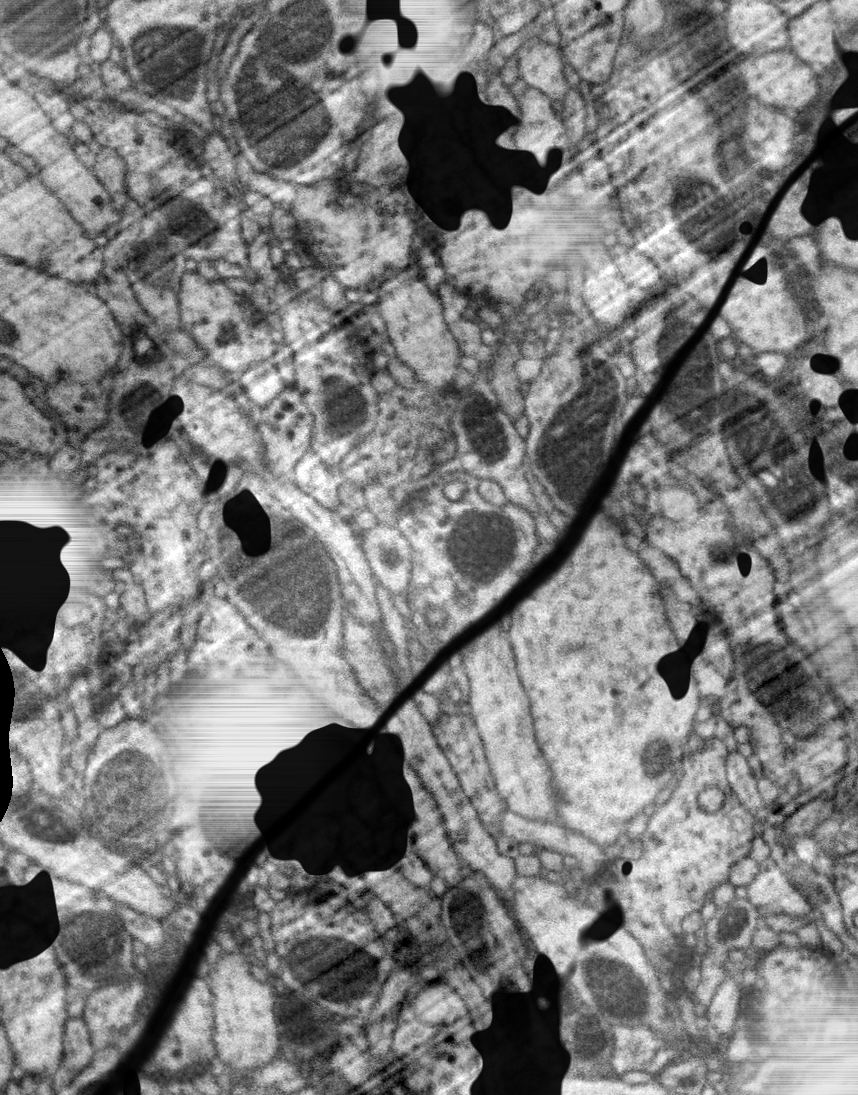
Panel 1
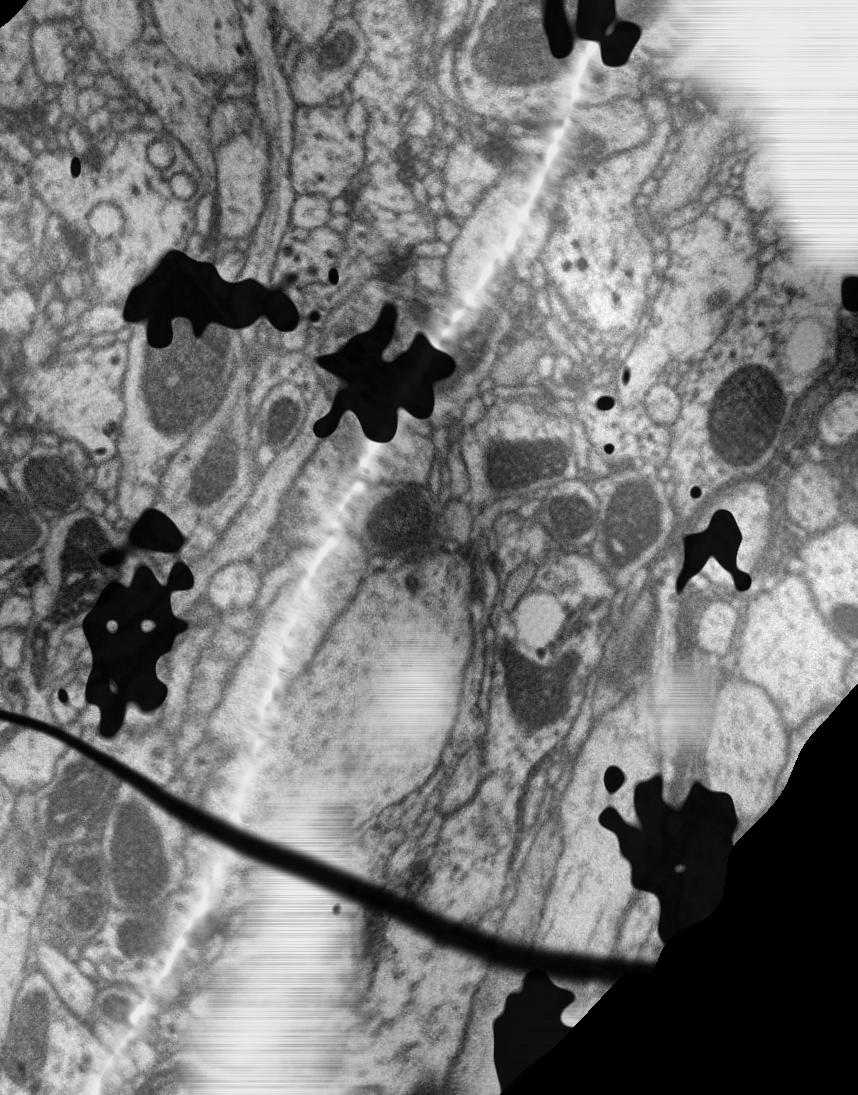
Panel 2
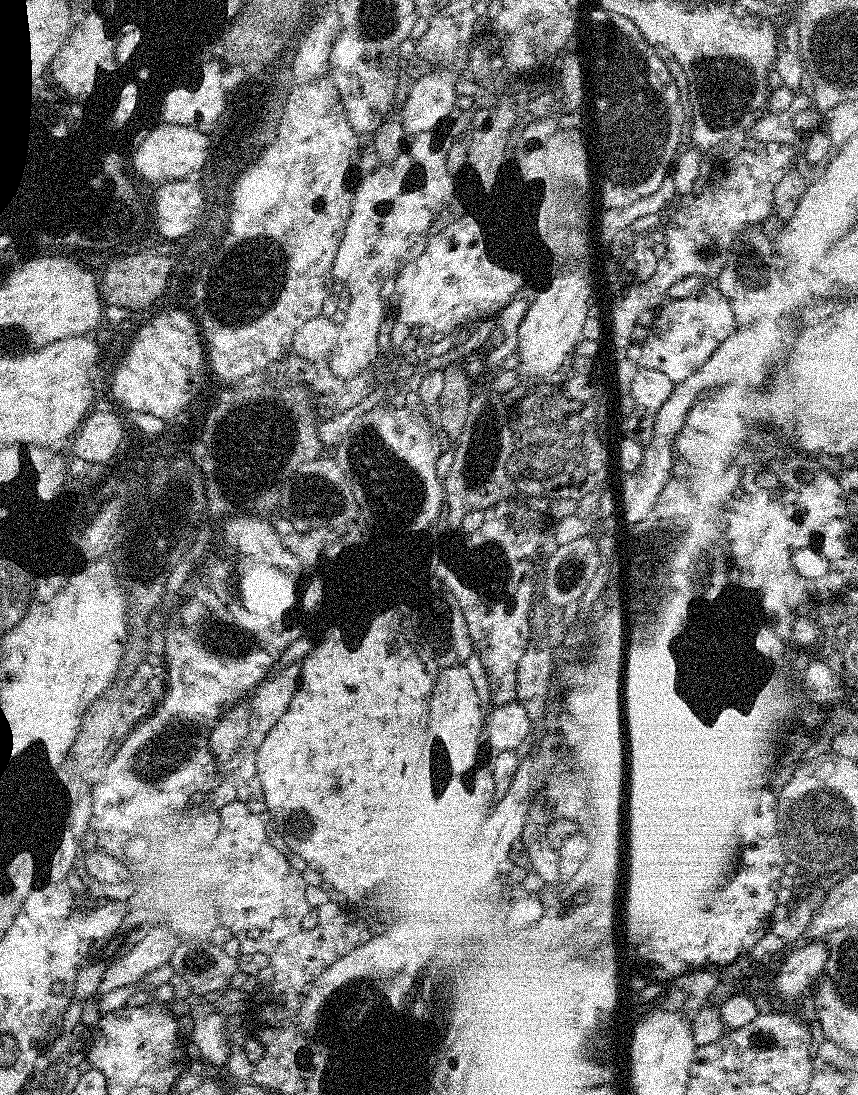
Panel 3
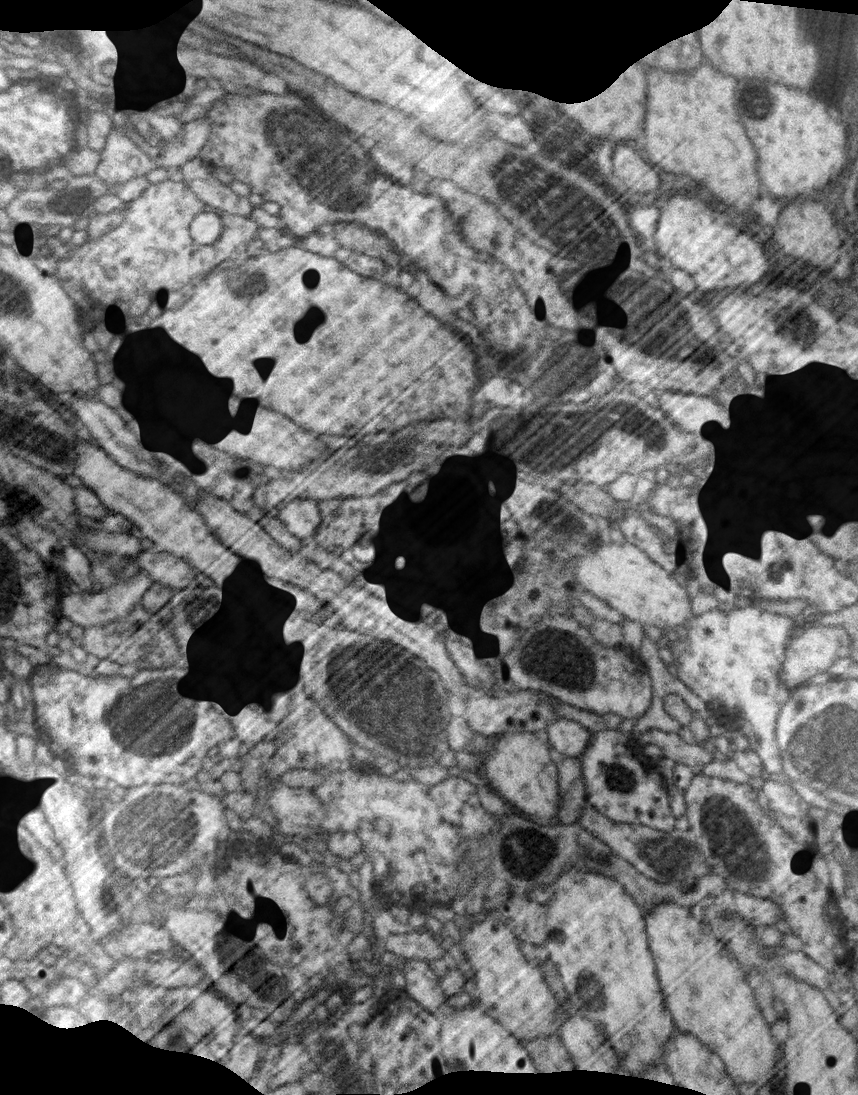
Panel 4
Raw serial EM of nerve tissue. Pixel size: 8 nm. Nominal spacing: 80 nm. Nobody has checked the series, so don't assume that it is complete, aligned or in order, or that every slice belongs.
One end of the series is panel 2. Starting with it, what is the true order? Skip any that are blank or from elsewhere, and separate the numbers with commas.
2, 3, 1, 4

